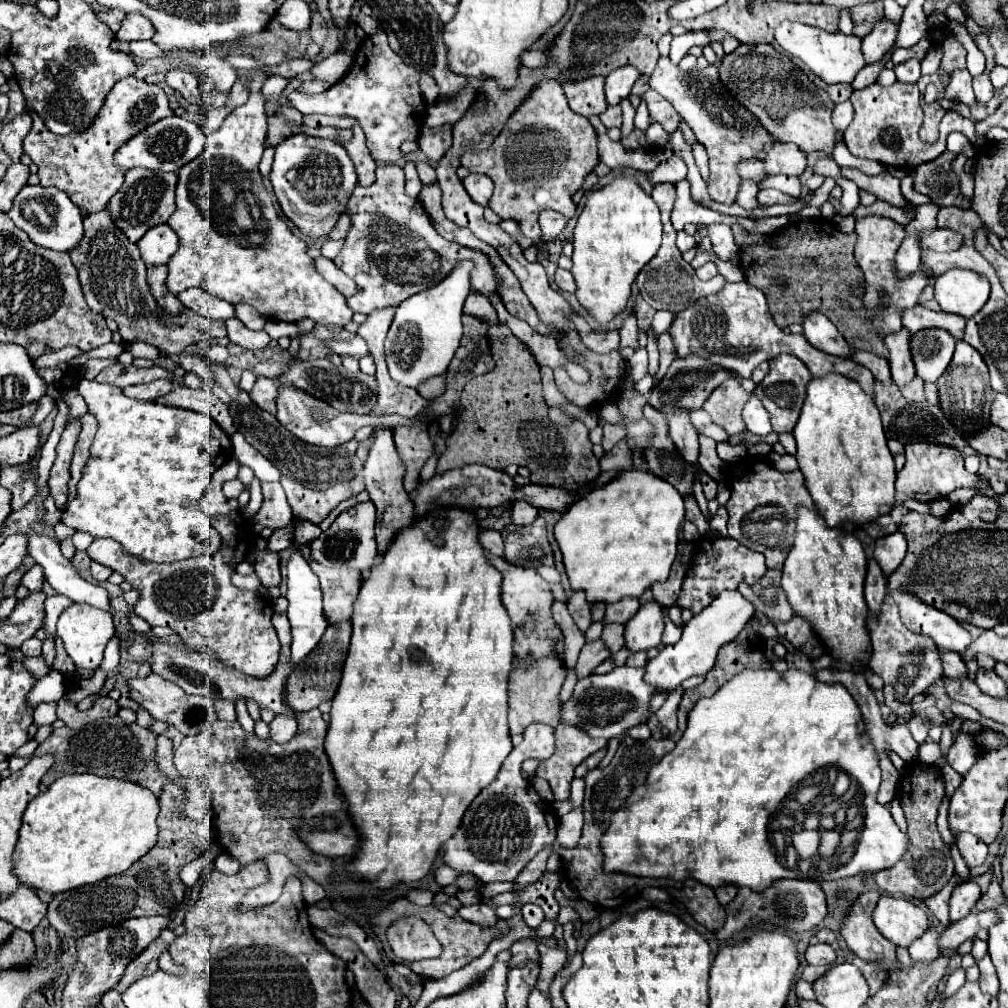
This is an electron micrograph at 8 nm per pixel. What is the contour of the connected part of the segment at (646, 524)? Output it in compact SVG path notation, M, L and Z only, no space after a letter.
M623 470L619 478L569 506L553 528L571 590L583 590L589 604L615 604L625 596L639 598L651 584L665 582L677 556L683 520L683 498L669 482L645 470Z

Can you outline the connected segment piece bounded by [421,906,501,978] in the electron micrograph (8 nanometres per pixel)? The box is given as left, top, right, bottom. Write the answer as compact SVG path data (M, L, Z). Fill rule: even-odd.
M427 906L427 908L421 912L421 918L431 926L435 938L437 938L437 940L441 942L441 946L443 946L443 954L441 954L439 958L435 958L433 964L431 964L431 970L433 970L431 976L433 976L433 978L445 978L445 976L449 976L451 972L463 968L465 964L469 964L471 960L479 958L479 956L487 950L487 946L489 946L493 940L497 940L499 934L501 934L497 928L483 928L483 926L473 924L473 922L467 922L467 920L463 920L459 914L447 916L447 914L443 914L441 910L437 910L435 906Z

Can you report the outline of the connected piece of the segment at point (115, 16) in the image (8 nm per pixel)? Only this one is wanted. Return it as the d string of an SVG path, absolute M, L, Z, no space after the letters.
M105 10L105 12L99 12L97 18L99 18L101 22L105 22L113 32L117 32L121 20L125 18L125 14L123 14L121 10Z

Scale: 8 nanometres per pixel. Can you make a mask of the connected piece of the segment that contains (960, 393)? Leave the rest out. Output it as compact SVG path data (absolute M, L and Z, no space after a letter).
M959 340L955 346L955 354L943 376L937 380L939 386L939 398L941 398L941 410L947 414L951 424L957 432L963 436L979 432L989 424L989 408L993 402L993 390L989 384L989 370L983 362L981 354L967 342Z

